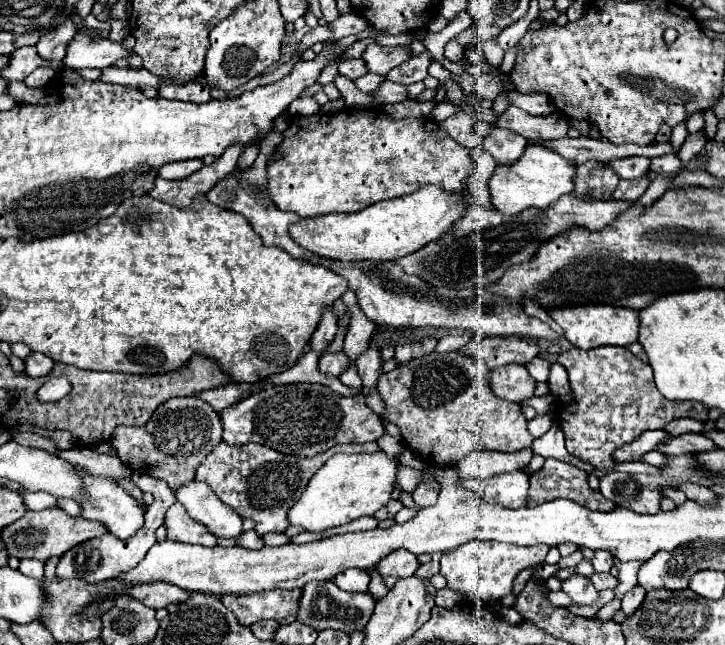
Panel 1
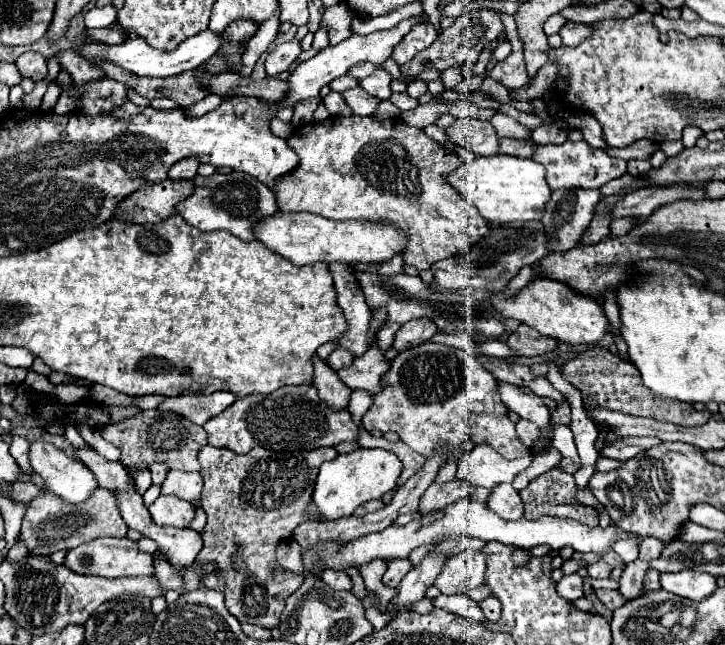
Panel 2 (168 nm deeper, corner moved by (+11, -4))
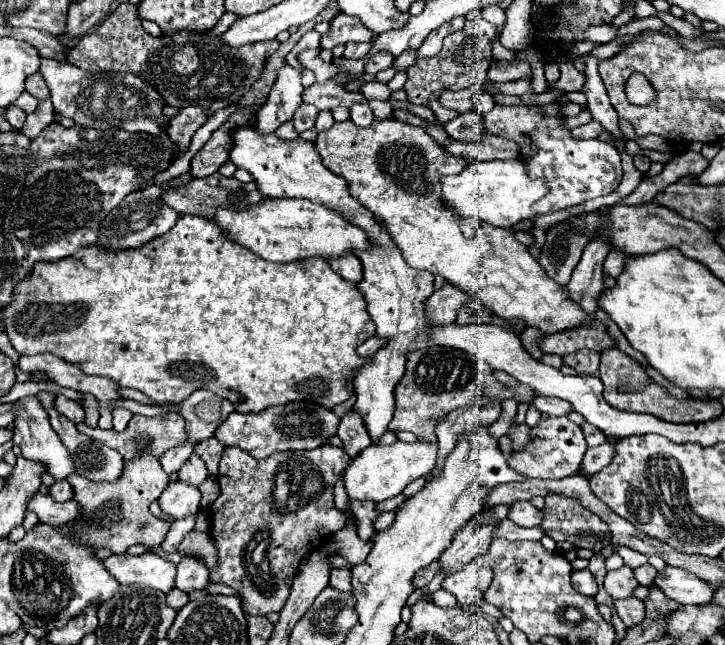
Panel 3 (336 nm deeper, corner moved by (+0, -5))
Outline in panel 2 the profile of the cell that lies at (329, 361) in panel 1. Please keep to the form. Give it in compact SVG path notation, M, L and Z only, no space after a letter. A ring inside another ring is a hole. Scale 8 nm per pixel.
M337 345L337 349L329 355L329 365L331 365L331 369L337 371L341 367L349 367L349 363L353 363L353 359L355 359L355 355L351 351L345 351L343 347Z

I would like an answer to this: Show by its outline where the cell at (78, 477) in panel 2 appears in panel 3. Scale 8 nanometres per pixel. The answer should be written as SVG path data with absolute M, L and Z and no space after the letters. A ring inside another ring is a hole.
M26 396L26 398L22 398L14 404L14 412L16 412L16 420L14 420L14 438L12 438L12 442L22 448L22 456L26 460L44 464L46 472L54 480L66 480L72 474L76 474L76 466L70 458L70 452L62 444L58 434L52 430L50 422L48 422L48 412L40 406L40 402L34 396Z

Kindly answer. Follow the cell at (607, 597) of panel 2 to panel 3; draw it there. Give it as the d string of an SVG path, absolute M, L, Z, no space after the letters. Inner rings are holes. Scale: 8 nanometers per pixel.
M636 596L622 598L622 600L614 600L614 608L616 608L618 616L622 618L622 622L624 622L628 628L640 624L642 618L644 618L644 604L642 604L642 600L638 600Z

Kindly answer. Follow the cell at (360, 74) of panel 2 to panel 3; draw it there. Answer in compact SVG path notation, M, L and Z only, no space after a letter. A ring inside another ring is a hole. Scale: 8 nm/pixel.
M380 52L380 54L376 54L376 56L372 56L372 60L368 60L368 64L366 64L366 72L368 74L376 74L376 72L380 72L380 70L386 70L386 68L390 68L392 66L392 62L394 62L394 58L392 56L388 56L386 52Z

